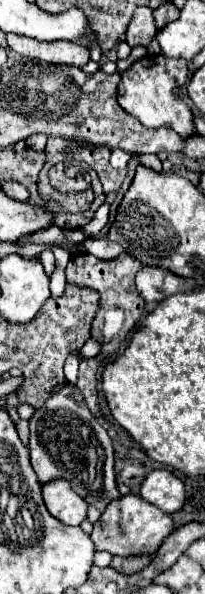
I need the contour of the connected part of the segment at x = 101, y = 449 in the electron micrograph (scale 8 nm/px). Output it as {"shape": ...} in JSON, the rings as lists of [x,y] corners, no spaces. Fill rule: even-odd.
{"shape":[[[66,382],[66,386],[62,386],[56,396],[50,396],[44,406],[32,414],[28,442],[32,468],[42,484],[54,478],[64,478],[70,482],[74,492],[78,492],[90,506],[96,506],[100,512],[104,512],[108,502],[120,498],[114,474],[112,440],[88,410],[76,384]]]}

